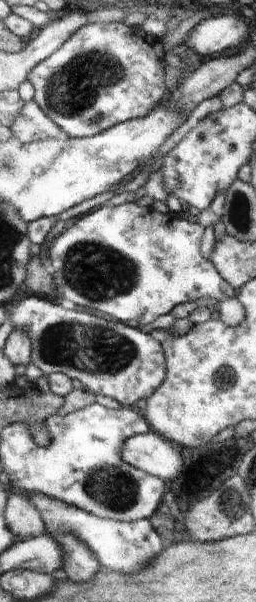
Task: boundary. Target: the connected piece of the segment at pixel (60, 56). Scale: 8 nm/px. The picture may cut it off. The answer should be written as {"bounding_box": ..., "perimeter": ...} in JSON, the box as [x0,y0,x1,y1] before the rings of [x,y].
{"bounding_box":[28,22,166,138],"perimeter":[[[95,22],[84,27],[80,27],[72,37],[69,37],[54,53],[51,53],[47,58],[44,58],[38,65],[32,68],[28,75],[28,81],[32,83],[34,87],[33,100],[36,101],[38,107],[44,111],[44,113],[56,124],[65,136],[70,138],[85,138],[86,136],[93,136],[101,134],[105,129],[112,127],[113,125],[130,121],[130,119],[145,118],[146,115],[152,113],[156,105],[162,103],[162,97],[166,95],[166,63],[164,61],[164,49],[163,42],[158,37],[152,37],[146,35],[146,41],[144,37],[140,37],[136,31],[143,33],[139,26],[127,26],[124,22]]]}

